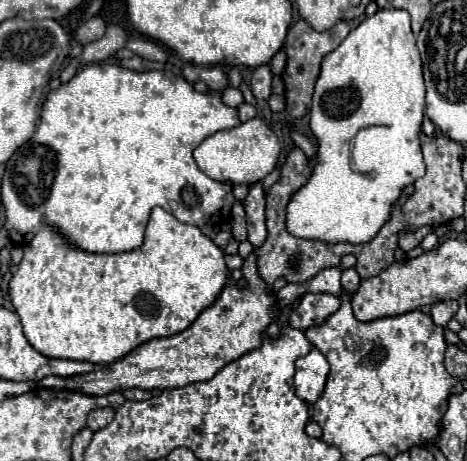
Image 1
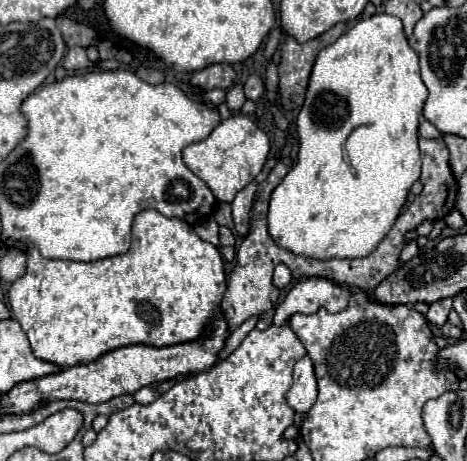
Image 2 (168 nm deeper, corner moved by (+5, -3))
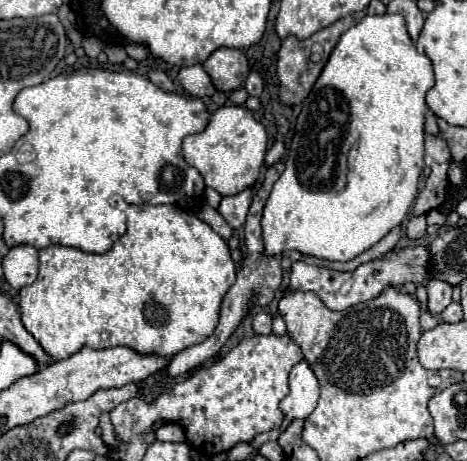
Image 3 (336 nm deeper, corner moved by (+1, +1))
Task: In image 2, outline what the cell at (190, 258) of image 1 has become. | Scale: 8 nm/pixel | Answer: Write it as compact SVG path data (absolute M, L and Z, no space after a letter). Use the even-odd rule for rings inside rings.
M143 210L133 218L131 248L125 254L95 260L47 260L39 250L27 252L27 272L13 282L9 304L13 318L27 334L33 354L61 368L85 364L97 356L129 346L173 346L197 340L209 326L227 288L225 268L219 250L201 240L181 218L167 218L157 210Z

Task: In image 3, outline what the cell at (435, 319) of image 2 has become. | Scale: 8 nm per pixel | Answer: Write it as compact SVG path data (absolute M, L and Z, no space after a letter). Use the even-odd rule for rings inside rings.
M431 280L427 284L427 292L429 292L429 312L433 316L439 316L449 304L451 304L451 286L447 286L445 282L435 282Z

